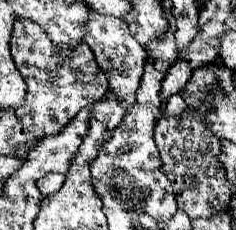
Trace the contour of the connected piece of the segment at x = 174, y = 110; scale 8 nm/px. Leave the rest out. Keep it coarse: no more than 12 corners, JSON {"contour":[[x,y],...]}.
{"contour":[[171,94],[167,98],[165,110],[169,114],[179,114],[183,106],[183,94]]}

